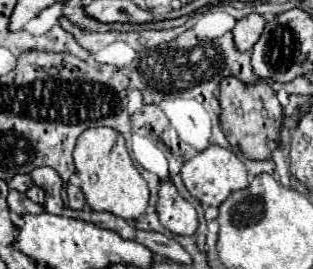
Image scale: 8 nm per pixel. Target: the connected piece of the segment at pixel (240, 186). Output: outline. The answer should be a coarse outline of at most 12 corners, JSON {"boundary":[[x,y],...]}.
{"boundary":[[216,144],[182,166],[188,192],[220,206],[248,186],[242,160]]}

